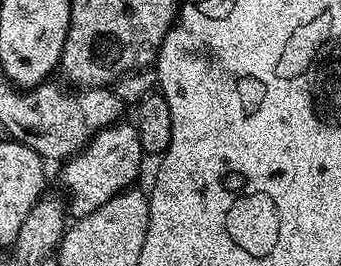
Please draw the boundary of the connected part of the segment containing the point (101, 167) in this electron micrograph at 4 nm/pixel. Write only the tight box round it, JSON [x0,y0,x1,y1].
[61,120,144,219]

